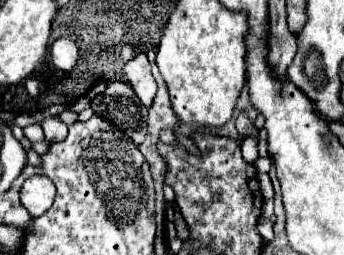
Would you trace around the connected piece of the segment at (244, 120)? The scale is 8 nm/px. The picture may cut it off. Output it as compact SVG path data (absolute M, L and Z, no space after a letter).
M240 112L238 118L236 118L236 130L240 132L240 136L258 134L258 130L252 130L252 122L250 122L250 118L248 118L244 112Z

